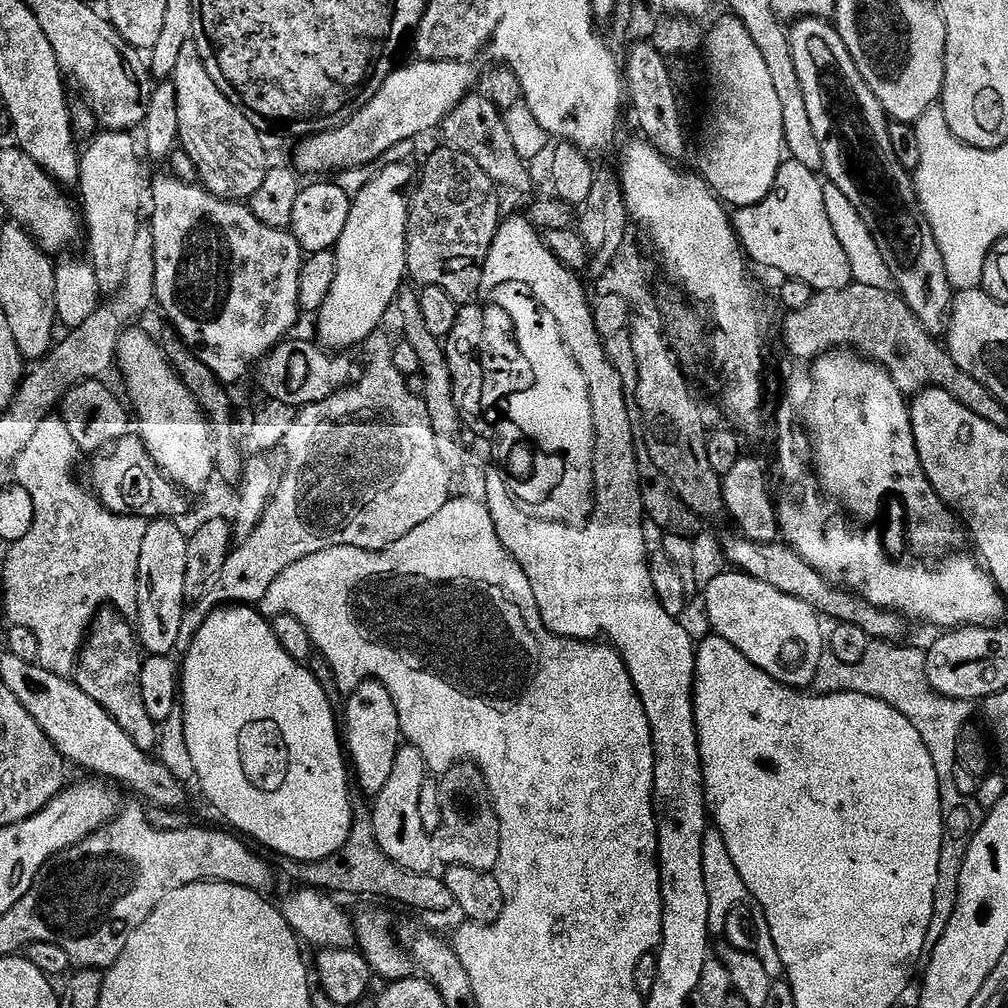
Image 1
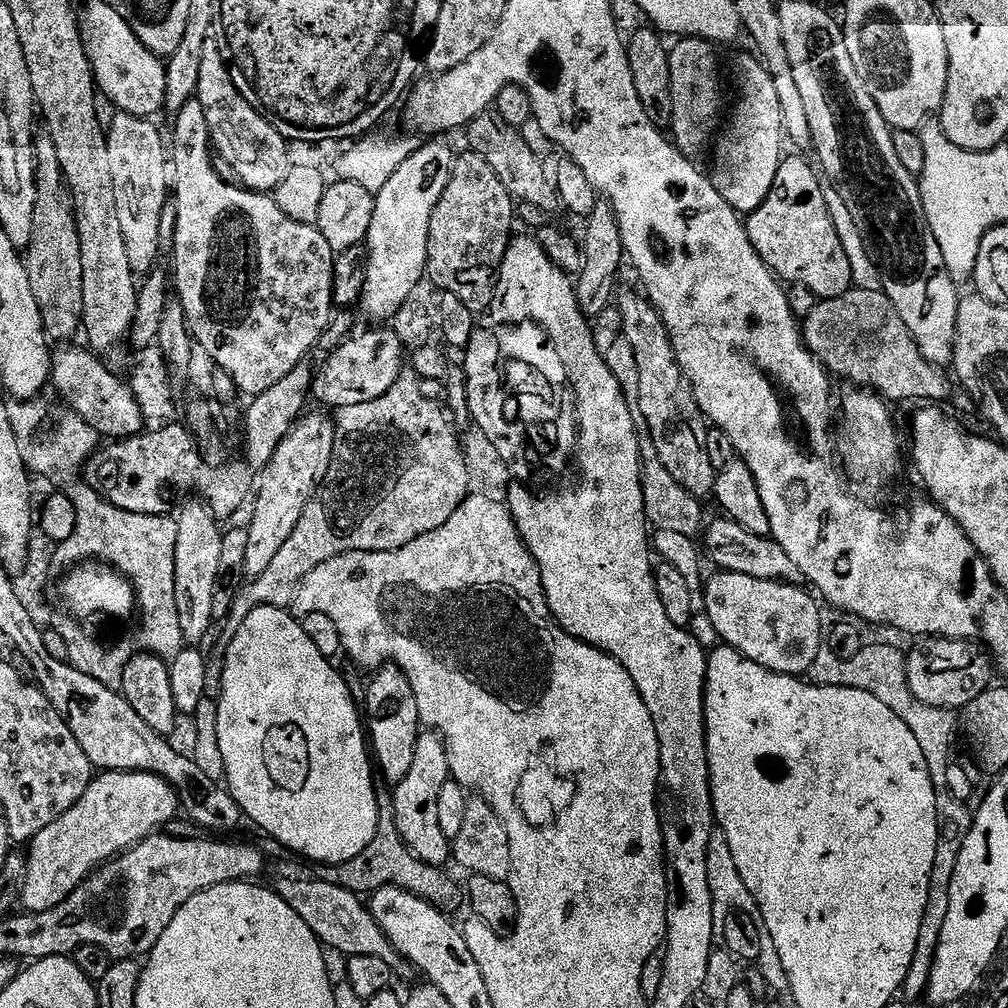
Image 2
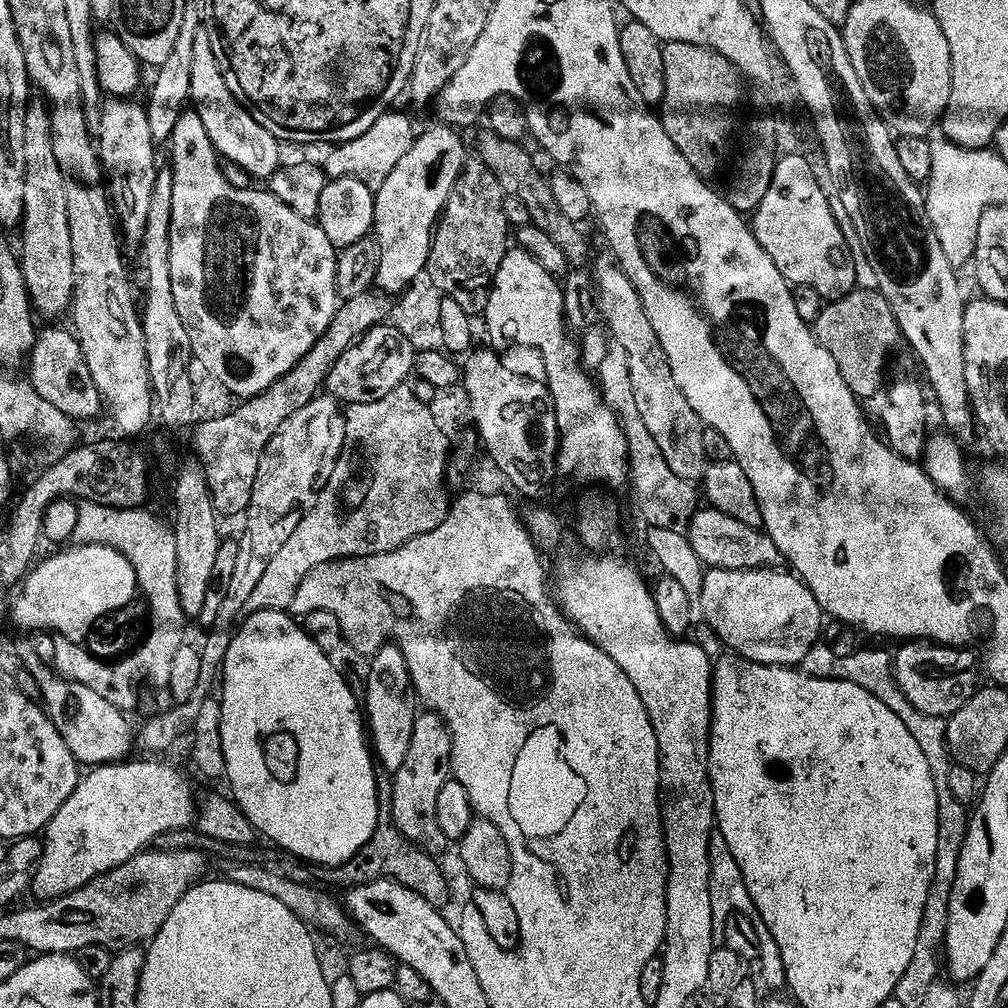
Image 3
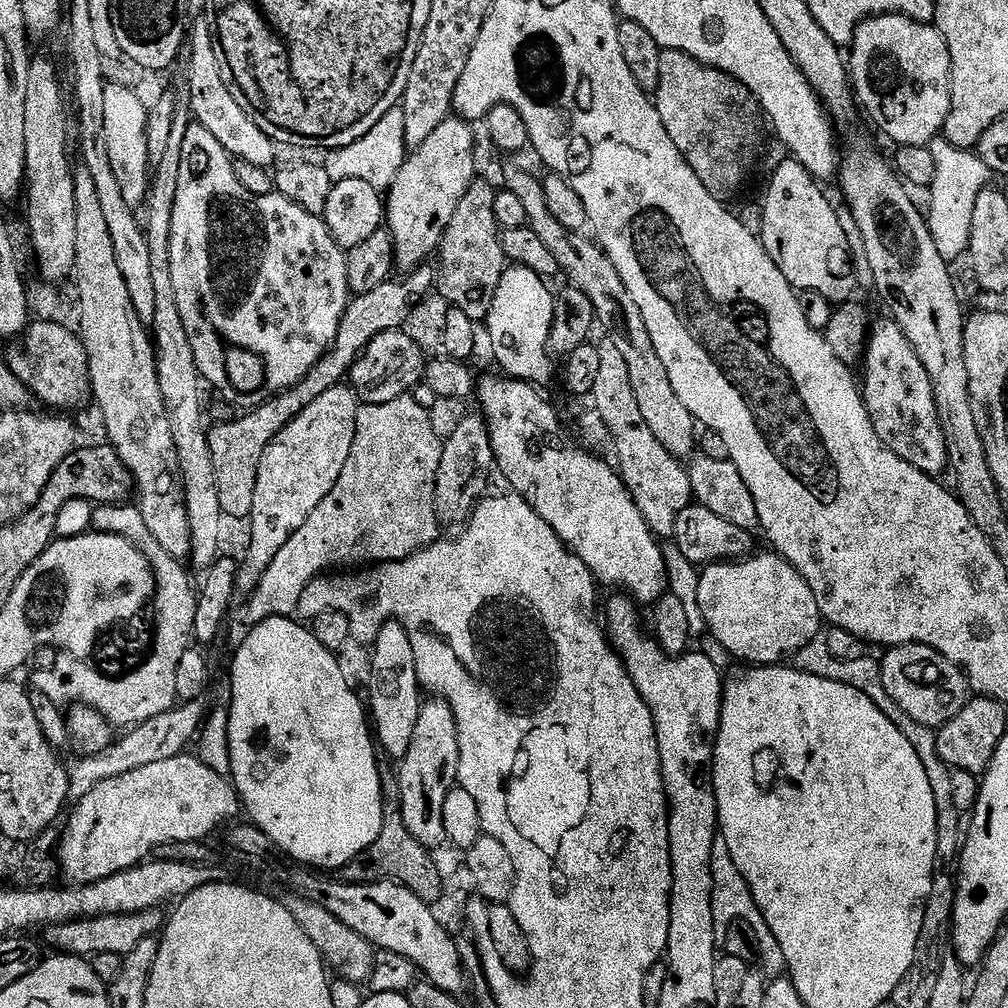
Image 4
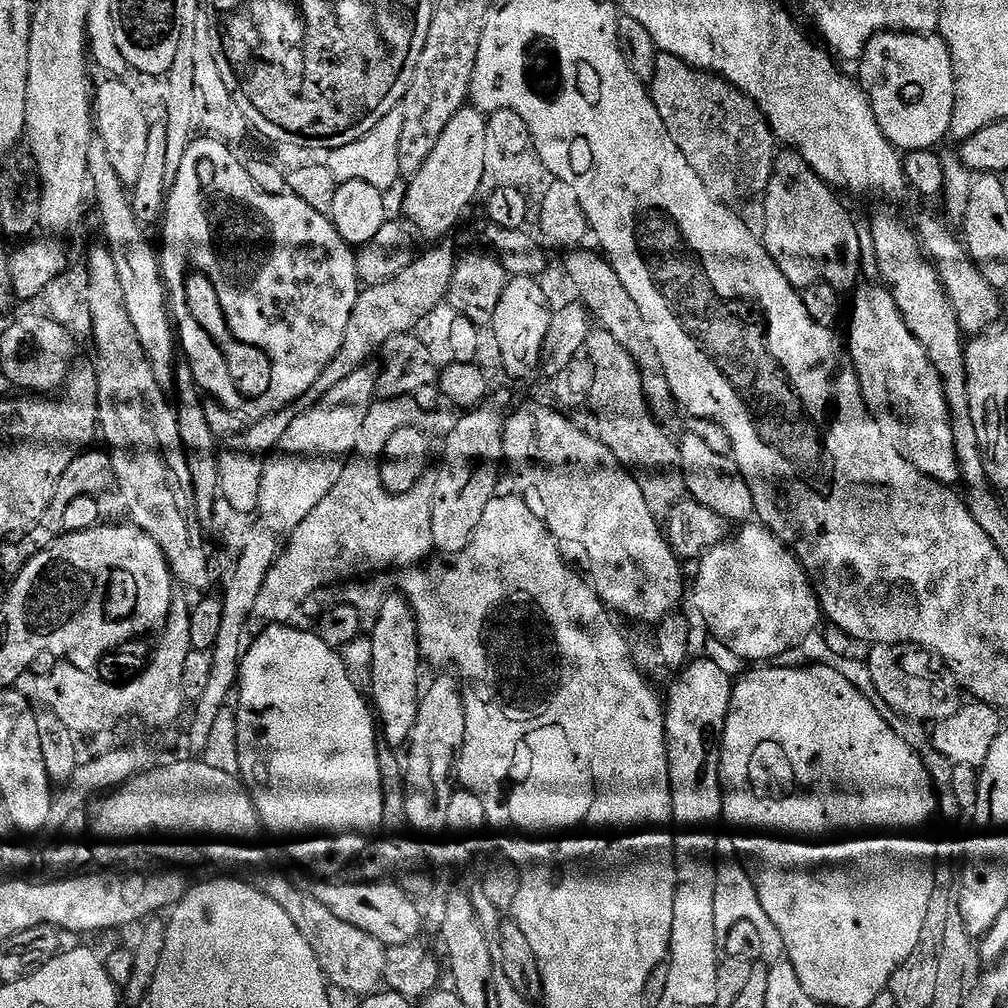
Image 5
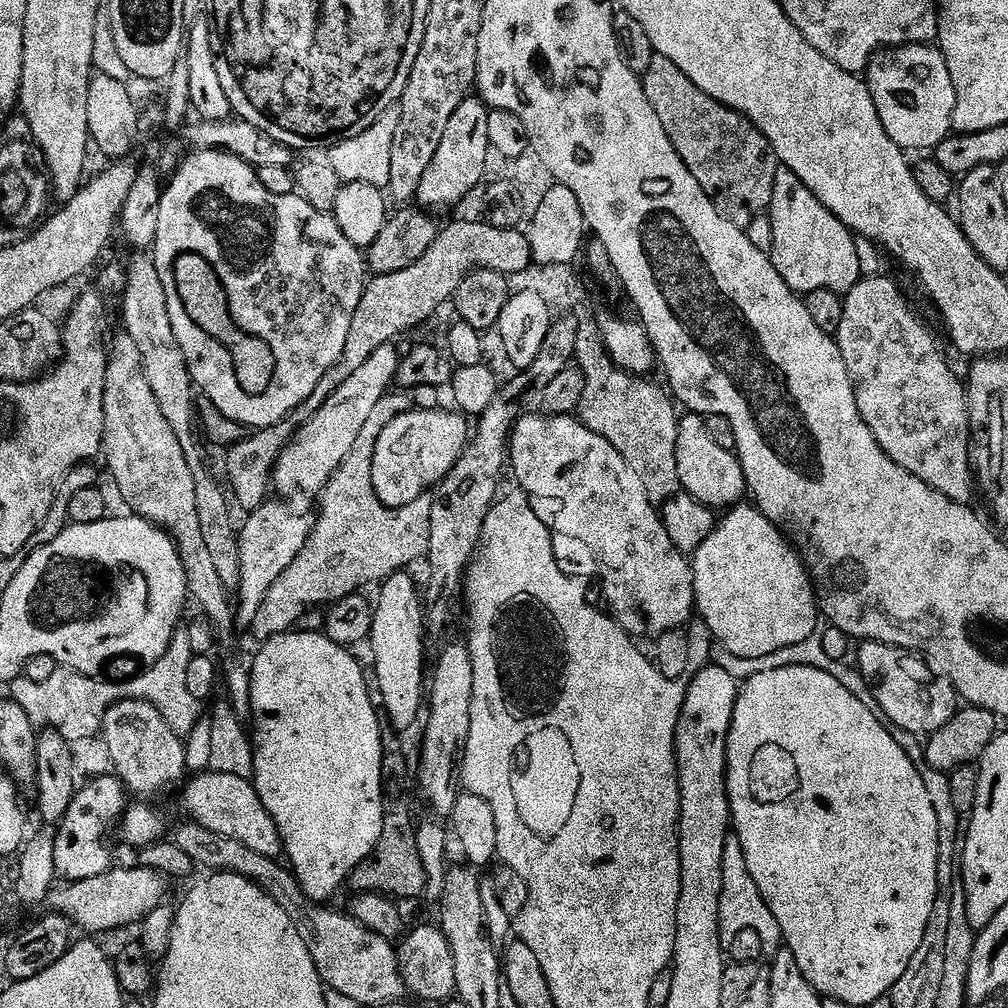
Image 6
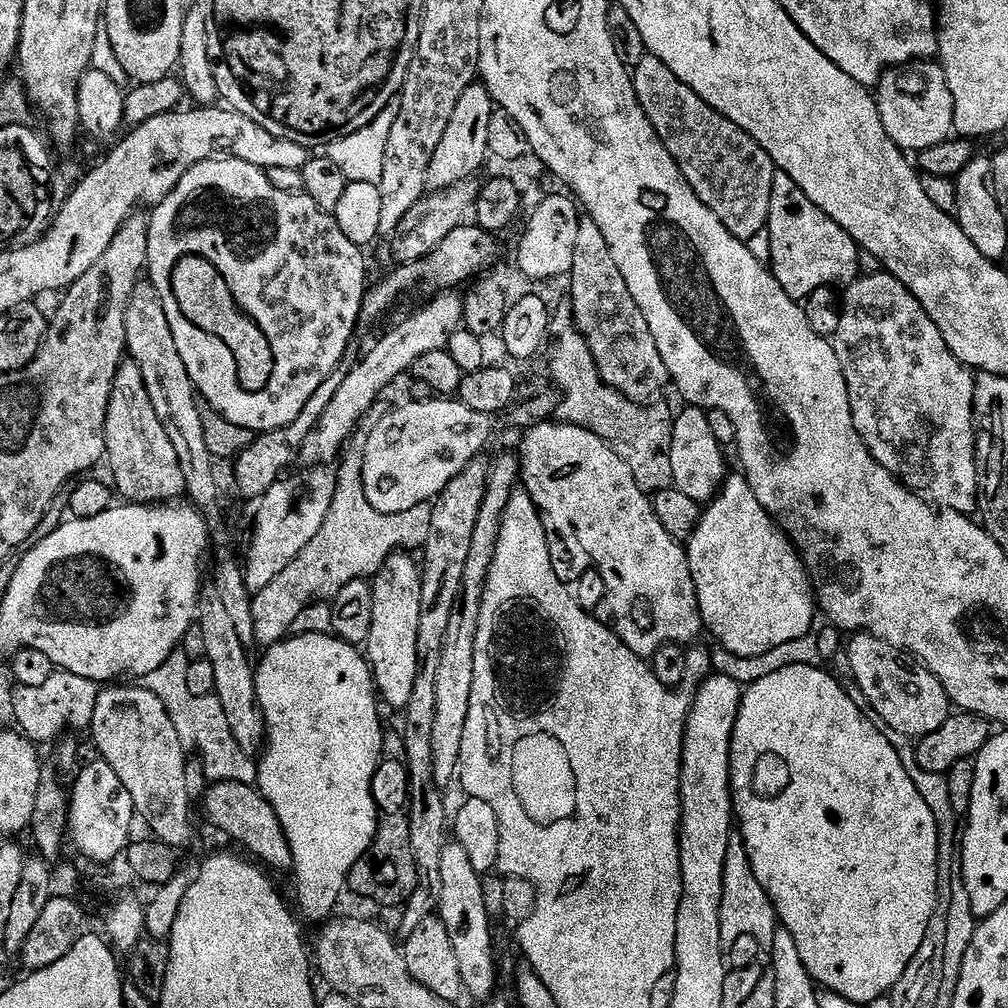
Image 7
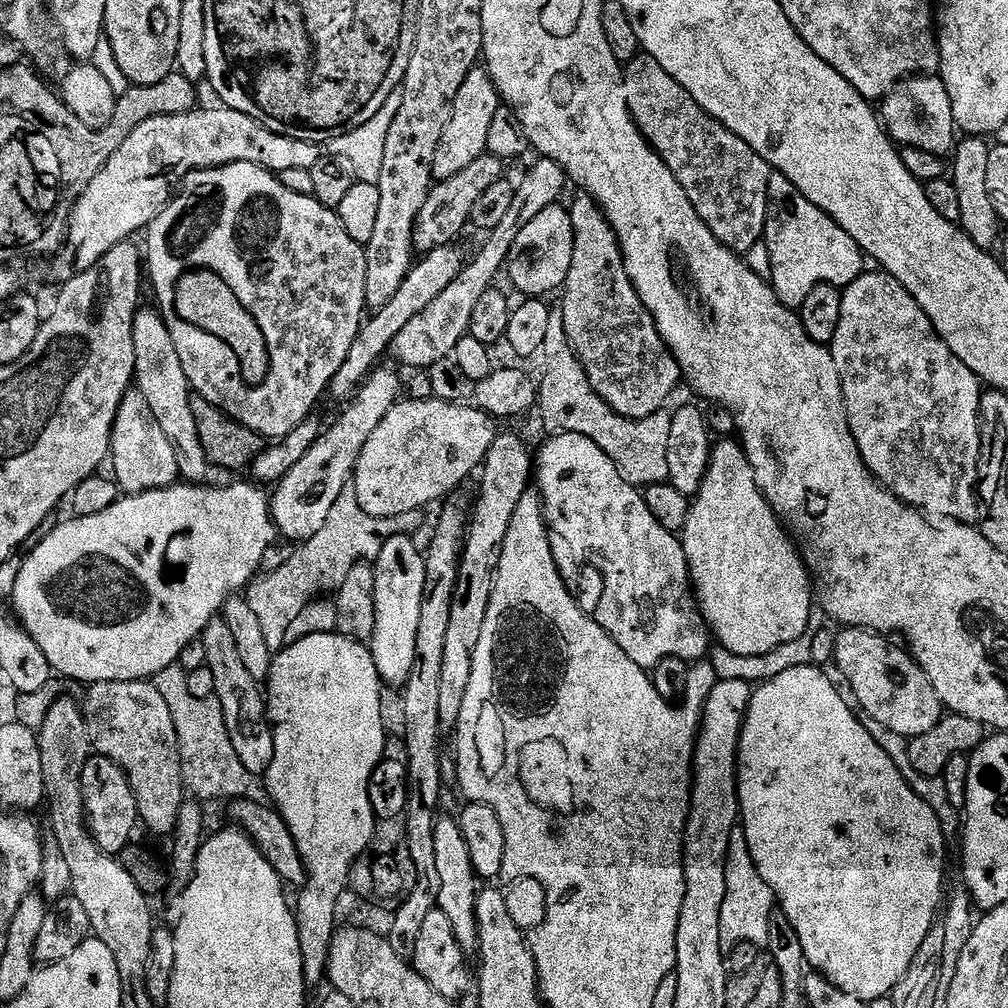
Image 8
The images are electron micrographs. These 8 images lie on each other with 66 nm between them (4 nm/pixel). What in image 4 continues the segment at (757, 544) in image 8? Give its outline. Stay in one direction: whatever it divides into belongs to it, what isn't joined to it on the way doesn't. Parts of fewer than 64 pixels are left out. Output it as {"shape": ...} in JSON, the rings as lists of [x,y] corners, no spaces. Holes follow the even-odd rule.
{"shape":[[[757,551],[735,562],[717,562],[709,564],[703,569],[700,581],[696,584],[694,603],[702,606],[702,618],[705,629],[722,646],[726,646],[729,657],[736,656],[740,662],[747,662],[752,666],[776,666],[796,655],[802,646],[811,644],[821,635],[822,617],[818,610],[818,602],[814,602],[814,590],[806,586],[806,578],[798,574],[783,556],[775,551]]]}

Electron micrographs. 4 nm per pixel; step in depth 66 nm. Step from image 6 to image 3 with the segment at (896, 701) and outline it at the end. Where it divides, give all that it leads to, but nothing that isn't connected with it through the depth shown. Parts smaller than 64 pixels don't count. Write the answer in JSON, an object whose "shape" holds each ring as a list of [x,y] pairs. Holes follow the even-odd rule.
{"shape":[[[908,642],[901,648],[904,649],[894,656],[896,681],[902,694],[906,694],[908,701],[922,710],[922,714],[947,718],[958,714],[958,710],[962,710],[962,706],[974,698],[982,672],[977,657],[971,651],[935,642]]]}

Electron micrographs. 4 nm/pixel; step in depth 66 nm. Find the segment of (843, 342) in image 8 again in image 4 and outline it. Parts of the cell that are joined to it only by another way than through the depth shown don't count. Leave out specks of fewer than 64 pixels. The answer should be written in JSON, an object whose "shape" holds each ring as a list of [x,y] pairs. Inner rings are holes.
{"shape":[[[891,318],[878,319],[871,325],[864,349],[862,367],[864,366],[864,380],[862,376],[862,395],[864,404],[868,408],[870,418],[874,422],[874,430],[878,438],[898,458],[910,462],[918,470],[928,476],[939,477],[940,471],[948,468],[948,451],[946,438],[942,434],[942,426],[938,422],[938,406],[934,402],[934,386],[930,386],[930,374],[926,374],[926,366],[918,358],[914,346],[906,338],[906,334]]]}

